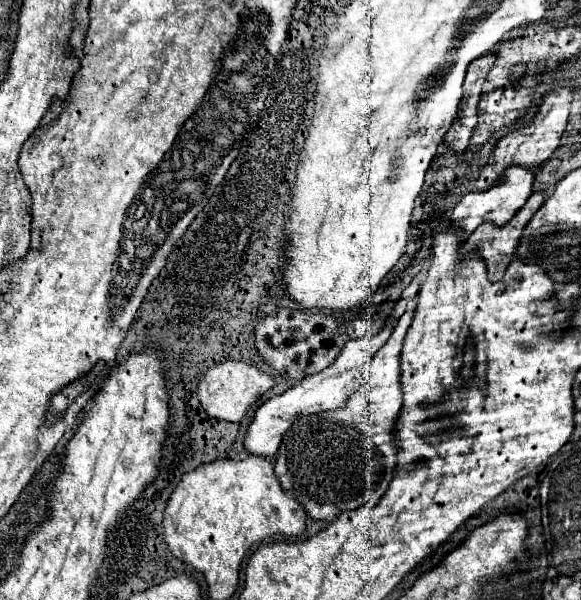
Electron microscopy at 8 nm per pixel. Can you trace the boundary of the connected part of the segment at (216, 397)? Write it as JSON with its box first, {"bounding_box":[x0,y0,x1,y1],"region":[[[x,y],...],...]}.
{"bounding_box":[197,360,273,422],"region":[[[225,360],[221,364],[213,364],[203,376],[203,380],[197,386],[197,396],[201,402],[201,408],[217,420],[227,422],[241,422],[253,402],[257,402],[269,388],[273,386],[273,378],[265,372],[261,372],[255,366],[241,366],[239,360]]]}

